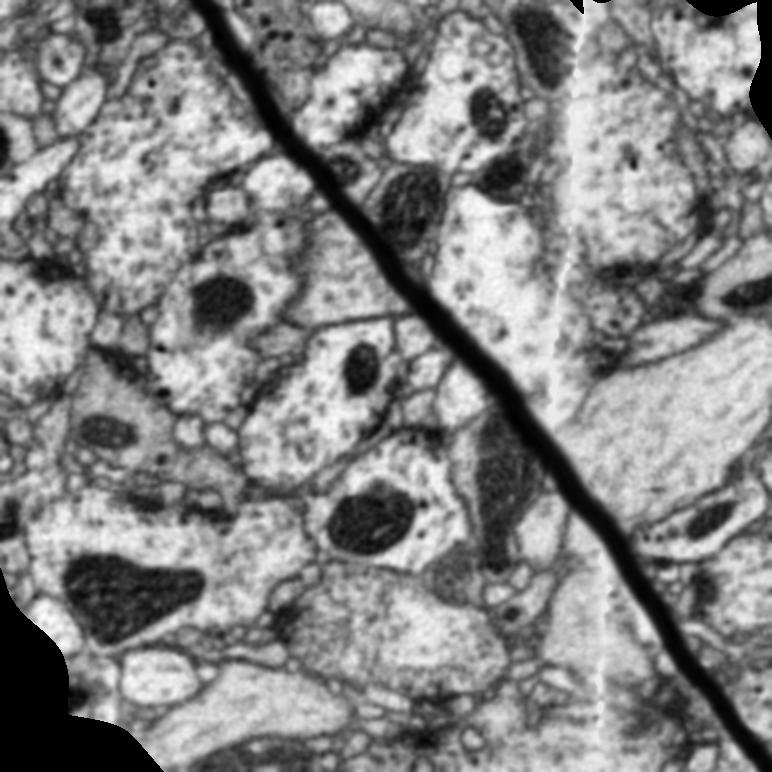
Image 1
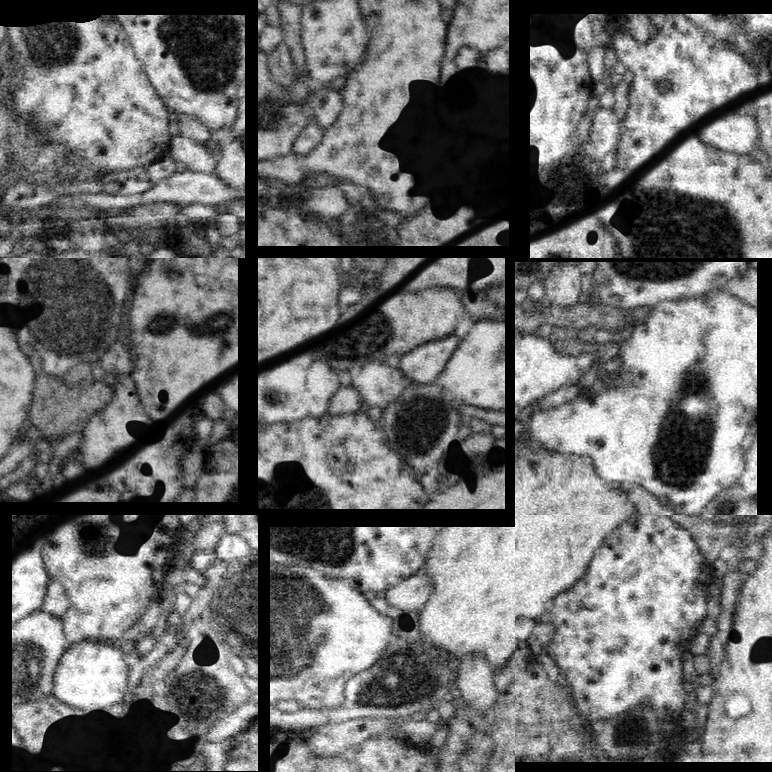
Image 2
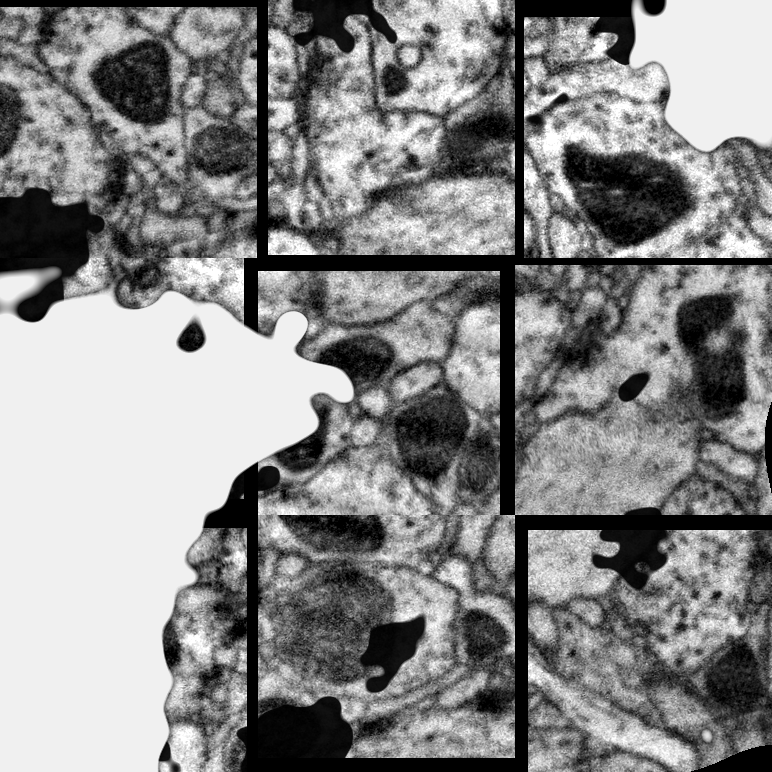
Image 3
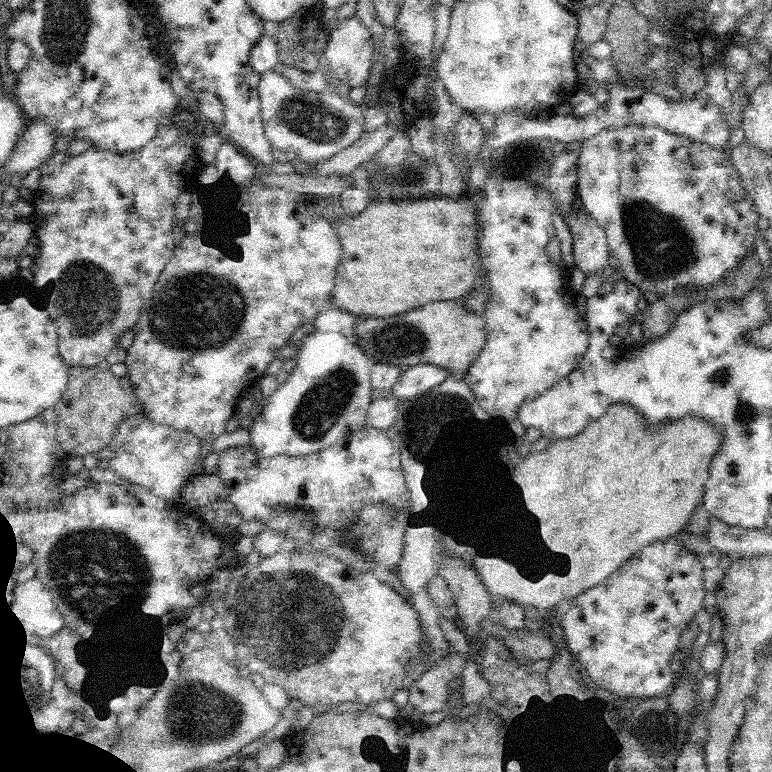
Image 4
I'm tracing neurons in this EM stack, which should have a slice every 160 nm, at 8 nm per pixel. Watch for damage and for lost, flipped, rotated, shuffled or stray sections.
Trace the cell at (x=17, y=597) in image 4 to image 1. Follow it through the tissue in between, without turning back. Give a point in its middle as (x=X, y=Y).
(x=49, y=627)

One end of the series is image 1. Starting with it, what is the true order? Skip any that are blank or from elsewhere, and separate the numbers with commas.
1, 4, 3, 2

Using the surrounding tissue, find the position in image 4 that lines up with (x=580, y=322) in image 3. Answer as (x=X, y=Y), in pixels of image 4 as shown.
(x=591, y=362)

